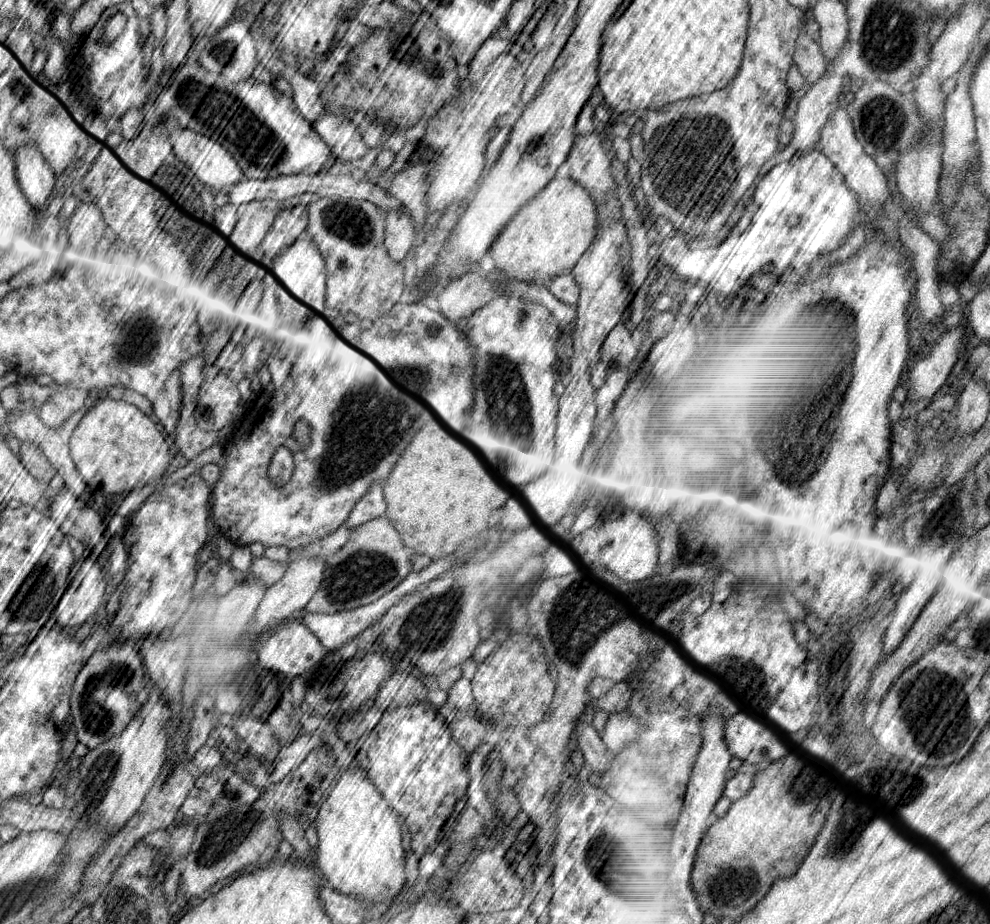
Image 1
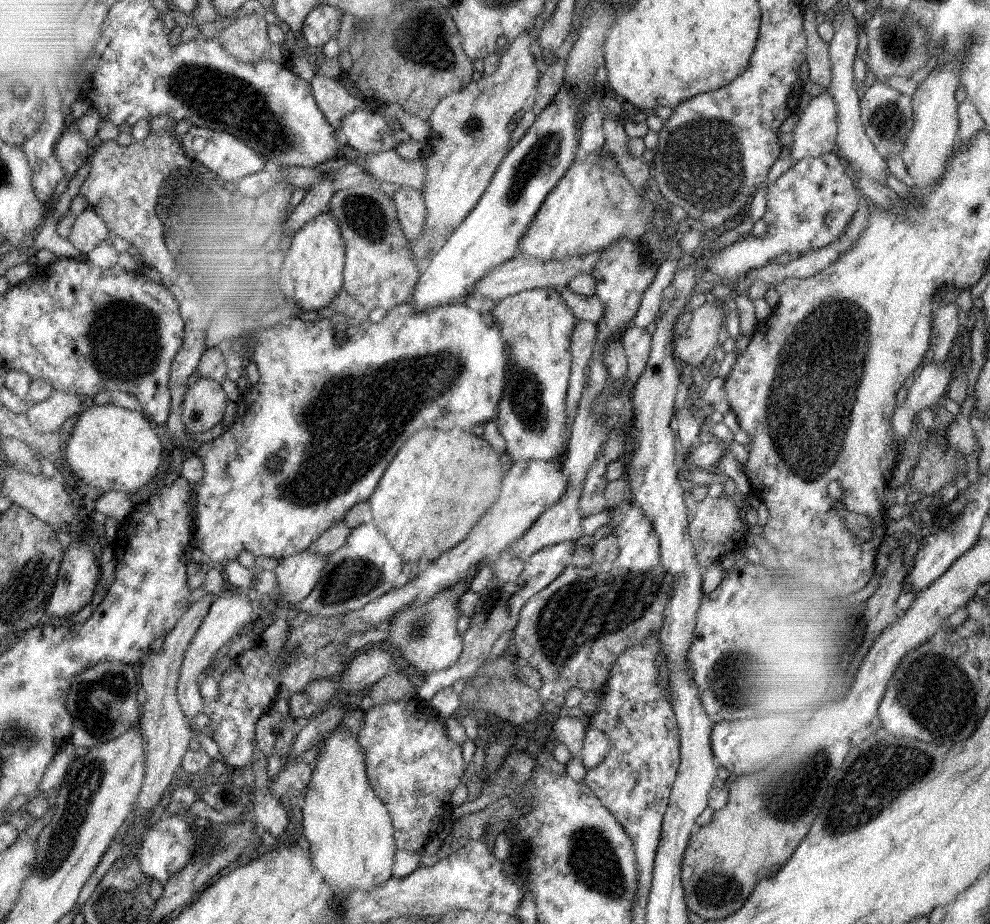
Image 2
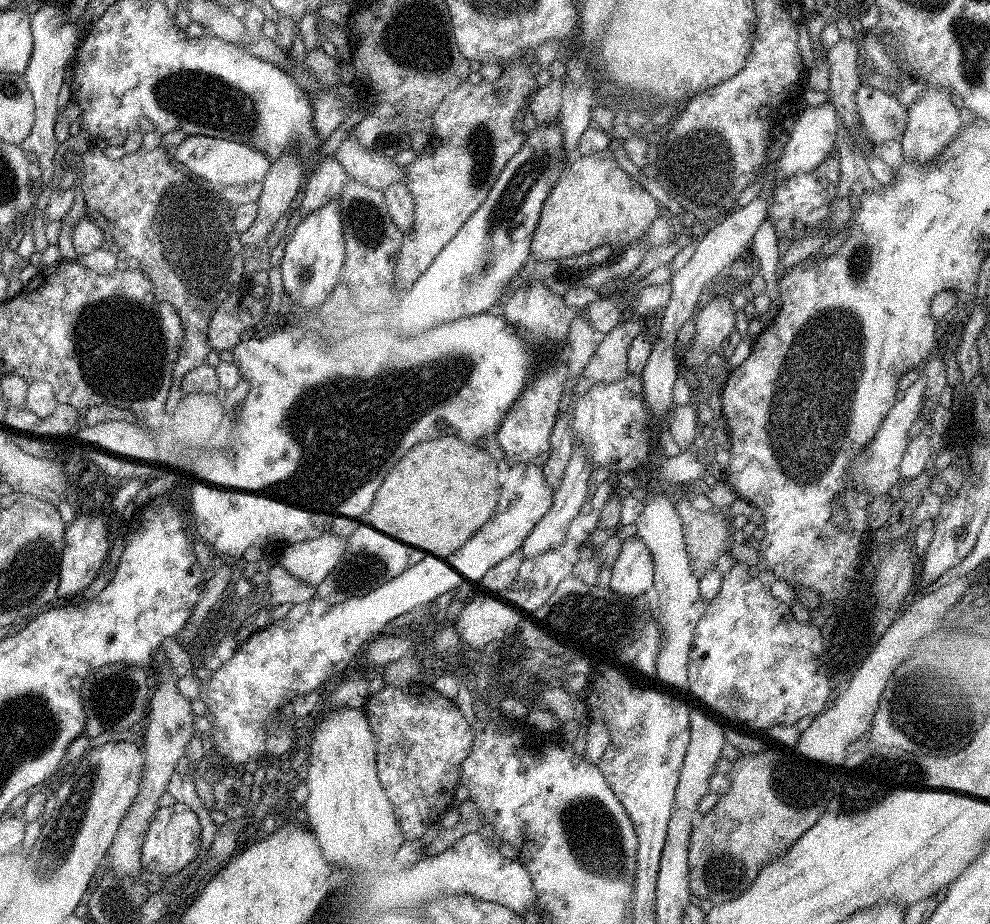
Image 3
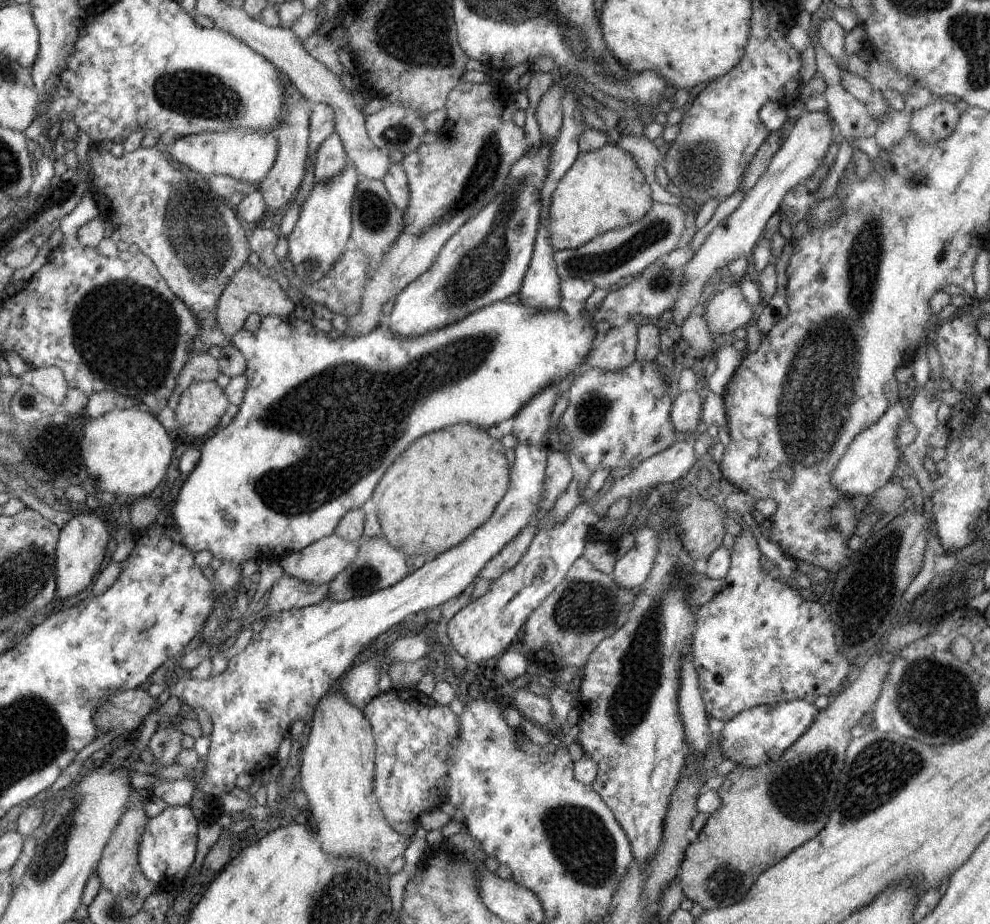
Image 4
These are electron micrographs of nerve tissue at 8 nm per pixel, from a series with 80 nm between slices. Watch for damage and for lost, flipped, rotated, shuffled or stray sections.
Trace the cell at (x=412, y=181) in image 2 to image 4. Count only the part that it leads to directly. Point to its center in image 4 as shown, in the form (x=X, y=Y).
(x=314, y=80)

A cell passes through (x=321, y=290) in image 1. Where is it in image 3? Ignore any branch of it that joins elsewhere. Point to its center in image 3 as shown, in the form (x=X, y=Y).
(x=313, y=262)

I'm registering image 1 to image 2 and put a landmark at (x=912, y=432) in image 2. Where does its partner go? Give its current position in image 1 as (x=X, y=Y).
(x=900, y=435)

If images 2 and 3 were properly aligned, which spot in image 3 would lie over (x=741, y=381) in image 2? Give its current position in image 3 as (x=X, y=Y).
(x=738, y=388)

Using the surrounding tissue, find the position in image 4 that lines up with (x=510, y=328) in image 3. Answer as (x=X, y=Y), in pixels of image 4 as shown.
(x=514, y=319)

